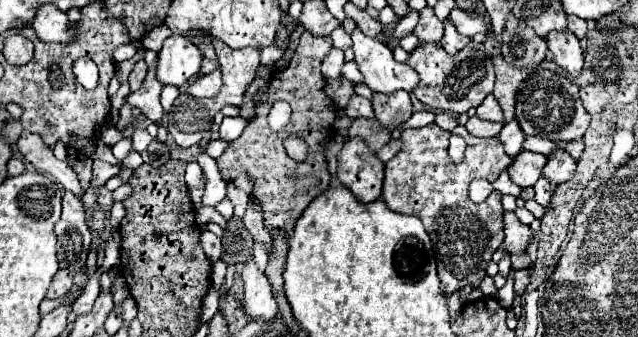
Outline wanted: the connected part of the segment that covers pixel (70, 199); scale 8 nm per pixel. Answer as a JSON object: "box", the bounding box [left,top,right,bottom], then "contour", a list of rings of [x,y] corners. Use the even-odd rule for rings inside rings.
{"box":[48,192,90,298],"contour":[[[64,192],[62,216],[56,222],[60,268],[50,284],[48,298],[62,298],[72,288],[72,276],[82,268],[88,256],[90,232],[84,218],[86,210],[82,202],[72,192]]]}

